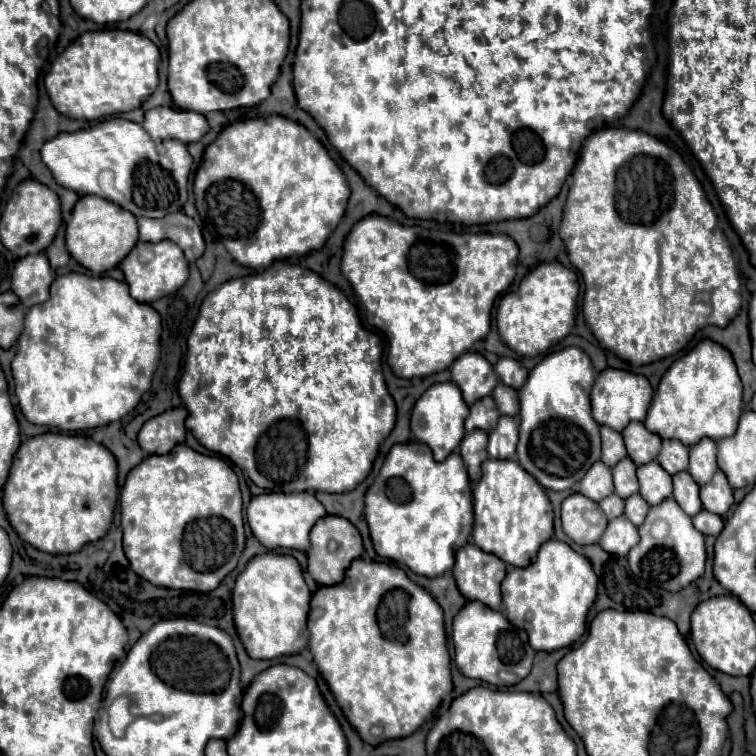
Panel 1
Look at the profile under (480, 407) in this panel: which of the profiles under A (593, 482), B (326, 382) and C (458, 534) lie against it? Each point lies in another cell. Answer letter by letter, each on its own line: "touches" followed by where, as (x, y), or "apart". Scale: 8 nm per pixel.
A: apart
B: apart
C: apart

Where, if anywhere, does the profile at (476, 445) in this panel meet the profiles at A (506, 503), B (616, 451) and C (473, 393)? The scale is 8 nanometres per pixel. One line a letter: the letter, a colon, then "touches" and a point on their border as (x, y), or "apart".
A: touches (480, 472)
B: apart
C: apart

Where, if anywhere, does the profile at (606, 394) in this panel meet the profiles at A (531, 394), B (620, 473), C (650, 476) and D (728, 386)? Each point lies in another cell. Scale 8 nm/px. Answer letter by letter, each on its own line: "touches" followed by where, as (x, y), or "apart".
A: touches (590, 403)
B: apart
C: apart
D: touches (649, 406)

